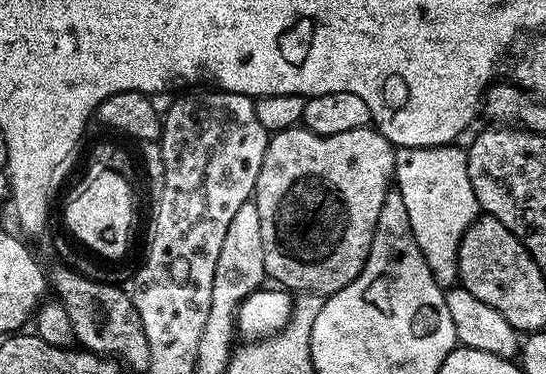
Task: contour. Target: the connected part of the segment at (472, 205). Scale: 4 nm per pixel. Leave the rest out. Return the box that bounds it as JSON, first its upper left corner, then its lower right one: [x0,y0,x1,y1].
[395,145,481,289]

